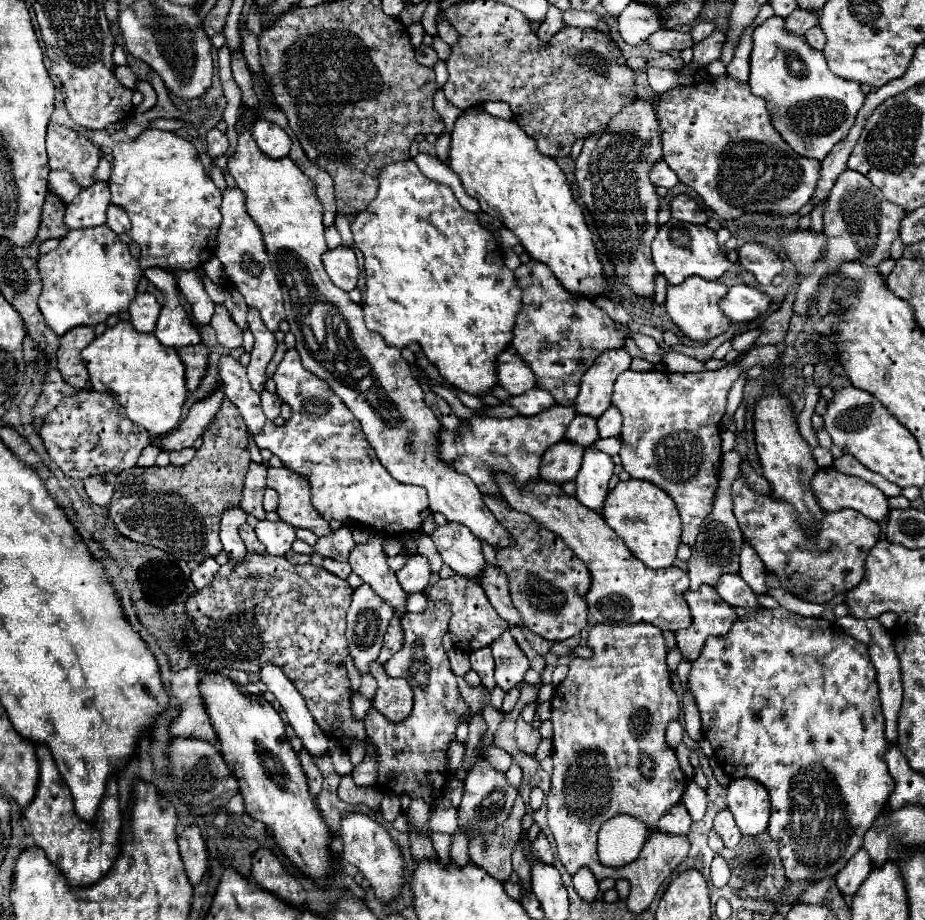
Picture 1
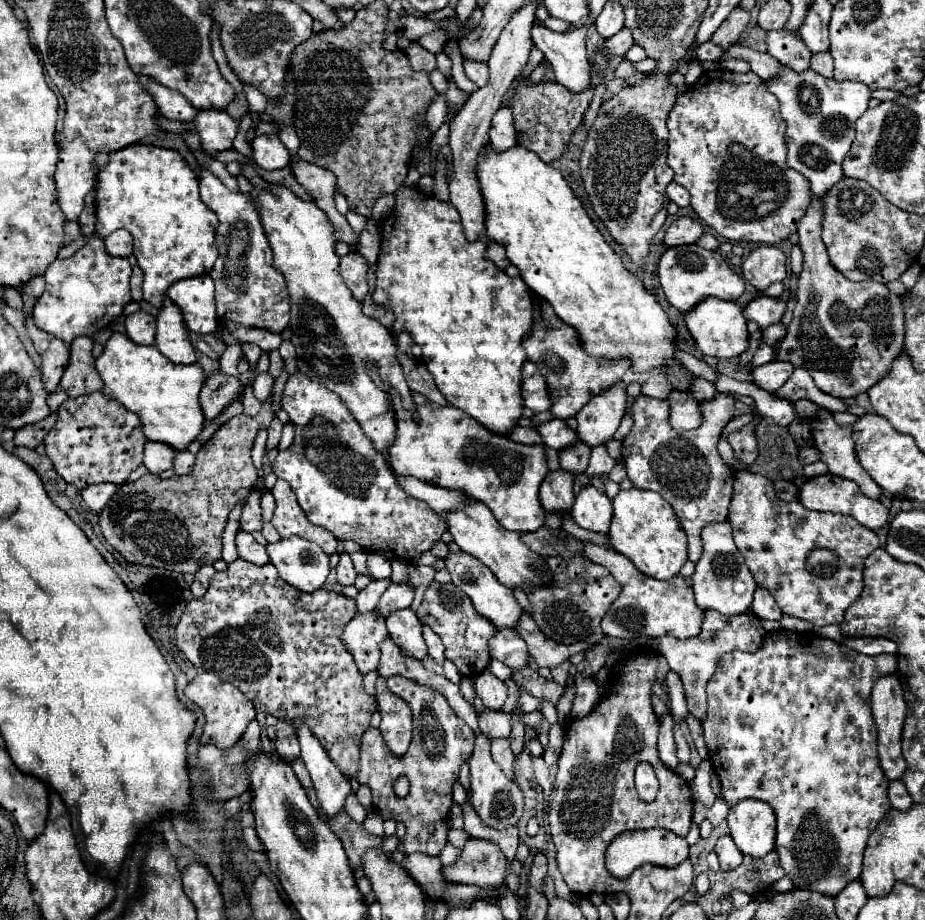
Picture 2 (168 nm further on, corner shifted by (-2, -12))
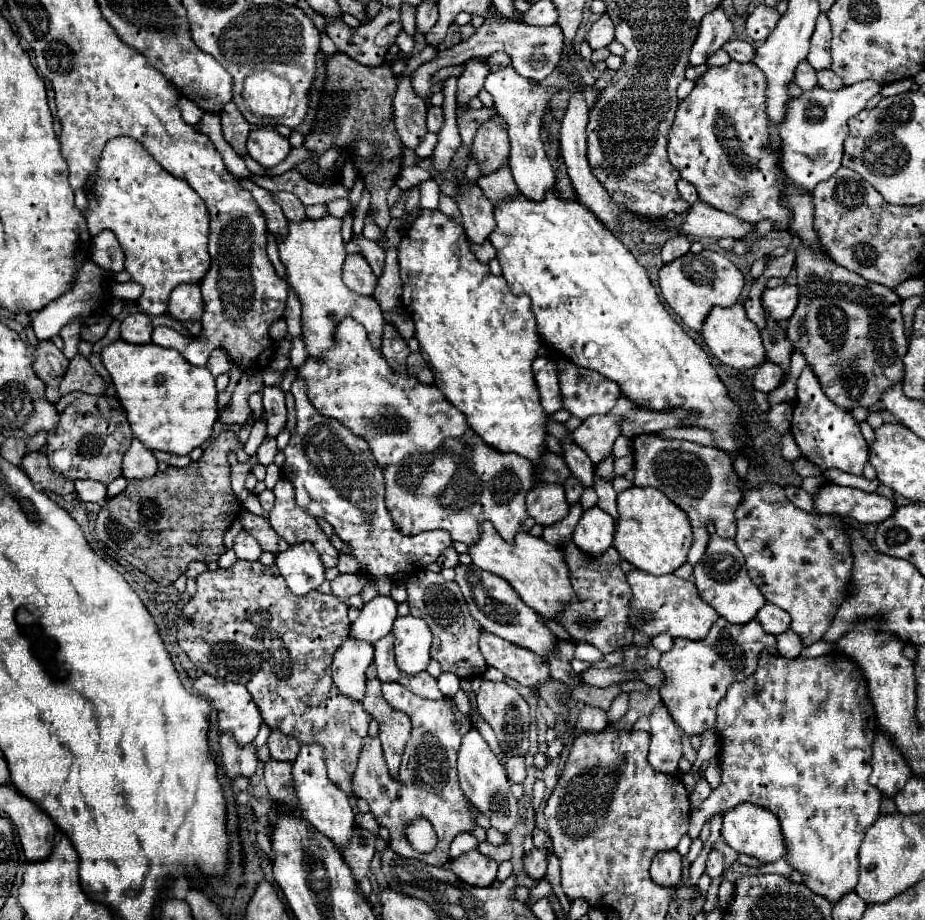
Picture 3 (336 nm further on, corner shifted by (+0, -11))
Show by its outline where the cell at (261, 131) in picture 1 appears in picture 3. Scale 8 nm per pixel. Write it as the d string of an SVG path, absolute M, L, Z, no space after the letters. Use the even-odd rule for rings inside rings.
M259 127L249 133L247 151L259 165L263 165L265 169L271 169L289 155L291 145L273 127Z

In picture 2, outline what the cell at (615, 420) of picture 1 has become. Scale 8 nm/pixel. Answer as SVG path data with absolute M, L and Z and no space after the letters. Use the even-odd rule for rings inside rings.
M595 446L591 450L591 458L589 458L589 466L587 466L587 476L595 476L595 478L609 476L613 466L615 466L615 460L607 454L605 446Z

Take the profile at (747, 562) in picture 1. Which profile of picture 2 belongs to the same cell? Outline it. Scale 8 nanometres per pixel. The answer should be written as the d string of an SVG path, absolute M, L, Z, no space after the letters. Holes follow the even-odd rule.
M757 588L755 590L755 600L753 600L753 606L751 606L751 612L757 616L757 618L763 618L763 620L781 620L783 612L779 610L777 602L773 600L773 596L763 590L763 588Z

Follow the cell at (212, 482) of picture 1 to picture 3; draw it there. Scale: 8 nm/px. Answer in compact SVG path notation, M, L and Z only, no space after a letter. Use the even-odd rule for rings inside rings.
M223 431L211 441L199 461L183 469L167 467L165 473L157 473L149 479L131 479L123 493L107 499L99 509L95 521L97 539L161 585L173 583L187 571L191 561L217 561L225 551L225 529L229 529L241 513L241 503L231 491L229 451L235 451L237 461L249 461L237 435Z

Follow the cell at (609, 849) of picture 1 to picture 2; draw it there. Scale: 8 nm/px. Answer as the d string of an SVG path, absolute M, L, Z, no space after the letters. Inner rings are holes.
M659 828L623 832L607 848L607 868L615 878L627 878L637 866L641 866L645 862L655 864L655 866L675 868L681 862L685 862L687 858L689 858L689 844L685 842L685 838L679 838L677 834L673 834L669 830L659 830Z

